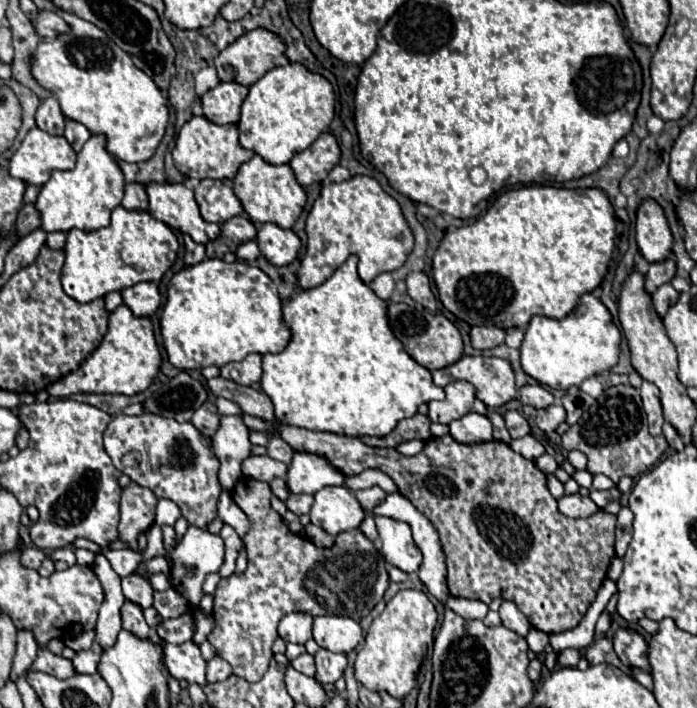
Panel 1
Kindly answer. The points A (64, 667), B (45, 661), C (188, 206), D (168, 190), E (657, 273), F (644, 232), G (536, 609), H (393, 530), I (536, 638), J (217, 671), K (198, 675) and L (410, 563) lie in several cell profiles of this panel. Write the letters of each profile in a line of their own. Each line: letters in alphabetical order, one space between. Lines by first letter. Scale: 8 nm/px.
A B
C D
E
F
G
H L
I
J
K

